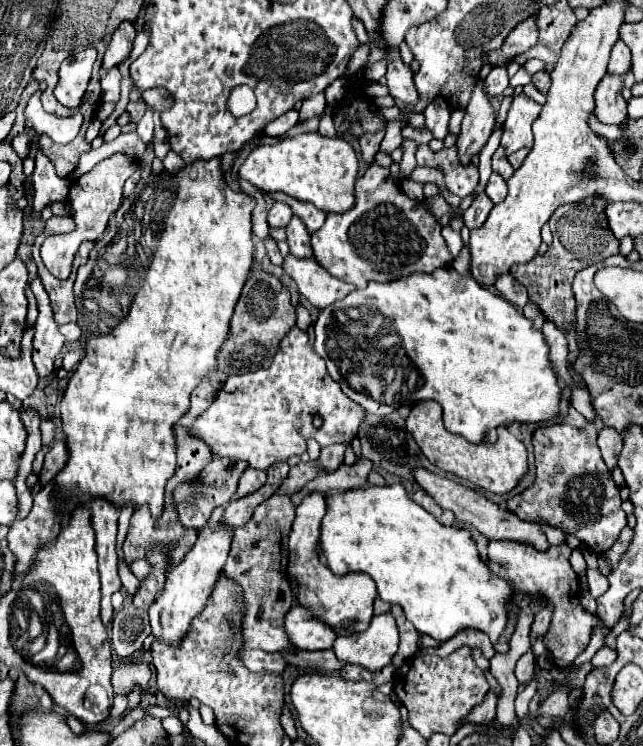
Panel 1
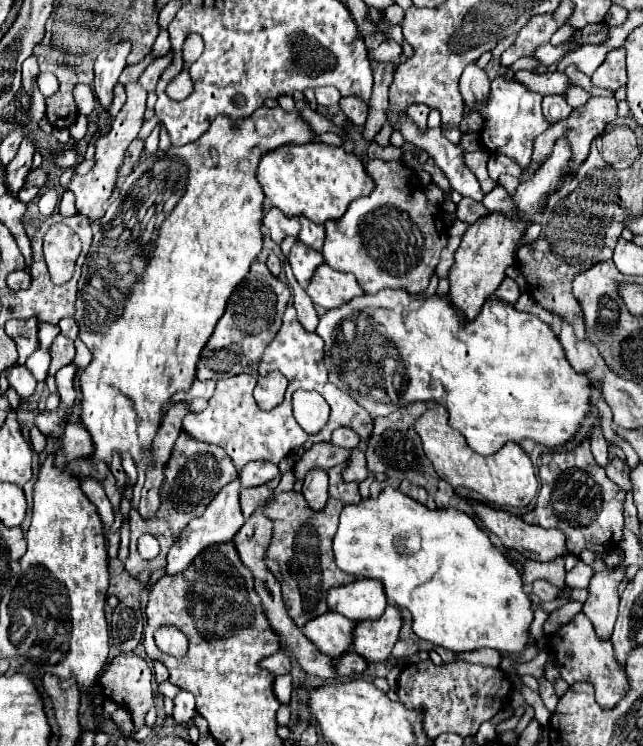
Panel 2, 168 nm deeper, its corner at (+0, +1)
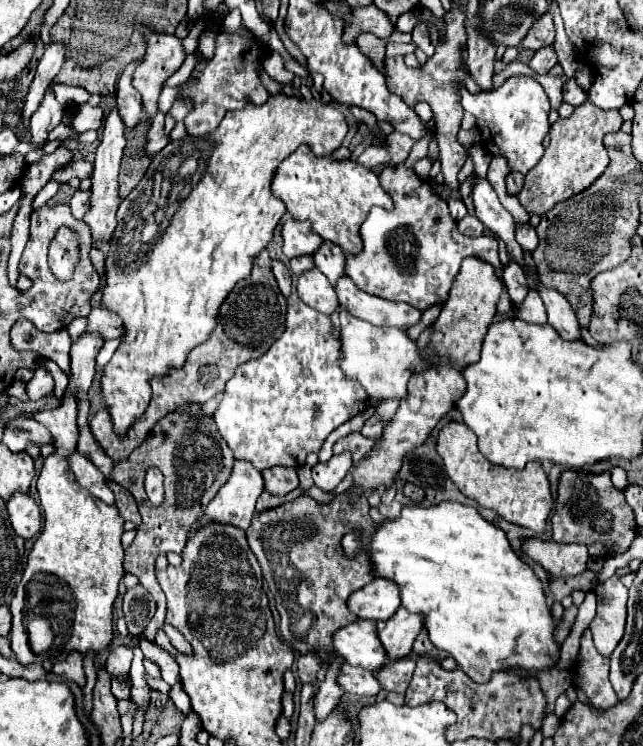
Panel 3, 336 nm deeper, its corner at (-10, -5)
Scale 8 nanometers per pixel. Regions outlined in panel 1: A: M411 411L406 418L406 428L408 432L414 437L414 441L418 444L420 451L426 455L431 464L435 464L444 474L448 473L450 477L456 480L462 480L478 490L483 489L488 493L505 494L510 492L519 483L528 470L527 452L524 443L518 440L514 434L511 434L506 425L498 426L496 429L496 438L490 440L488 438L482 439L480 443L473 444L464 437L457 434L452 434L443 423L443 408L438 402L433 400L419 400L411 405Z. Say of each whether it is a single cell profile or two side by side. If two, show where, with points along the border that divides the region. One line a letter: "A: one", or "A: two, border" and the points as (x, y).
A: one

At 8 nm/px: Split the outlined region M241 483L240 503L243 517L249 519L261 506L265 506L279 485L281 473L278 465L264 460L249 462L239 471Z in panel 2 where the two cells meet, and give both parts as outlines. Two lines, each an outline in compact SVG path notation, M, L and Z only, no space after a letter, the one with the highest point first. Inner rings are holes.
M264 460L249 462L239 471L241 488L259 487L281 476L278 465Z
M278 476L265 485L251 488L241 488L240 503L243 509L243 517L249 519L261 506L265 506L271 498L276 486L279 485L281 476Z

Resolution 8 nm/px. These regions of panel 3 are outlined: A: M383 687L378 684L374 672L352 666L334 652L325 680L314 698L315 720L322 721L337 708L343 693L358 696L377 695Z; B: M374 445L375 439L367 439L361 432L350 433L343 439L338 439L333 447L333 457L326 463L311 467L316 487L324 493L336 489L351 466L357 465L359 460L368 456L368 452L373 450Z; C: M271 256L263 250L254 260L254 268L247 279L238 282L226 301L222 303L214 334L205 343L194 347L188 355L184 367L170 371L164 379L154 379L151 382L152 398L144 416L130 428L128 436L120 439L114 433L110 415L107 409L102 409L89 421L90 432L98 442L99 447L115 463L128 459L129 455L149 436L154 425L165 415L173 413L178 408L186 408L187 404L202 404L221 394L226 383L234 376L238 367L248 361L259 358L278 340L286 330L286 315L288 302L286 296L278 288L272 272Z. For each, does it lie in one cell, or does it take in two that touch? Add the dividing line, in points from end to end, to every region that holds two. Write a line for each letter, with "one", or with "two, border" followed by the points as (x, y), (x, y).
A: two, border (343, 662), (338, 667), (336, 675), (337, 684), (343, 692)
B: two, border (333, 454), (347, 451), (353, 463)
C: one

